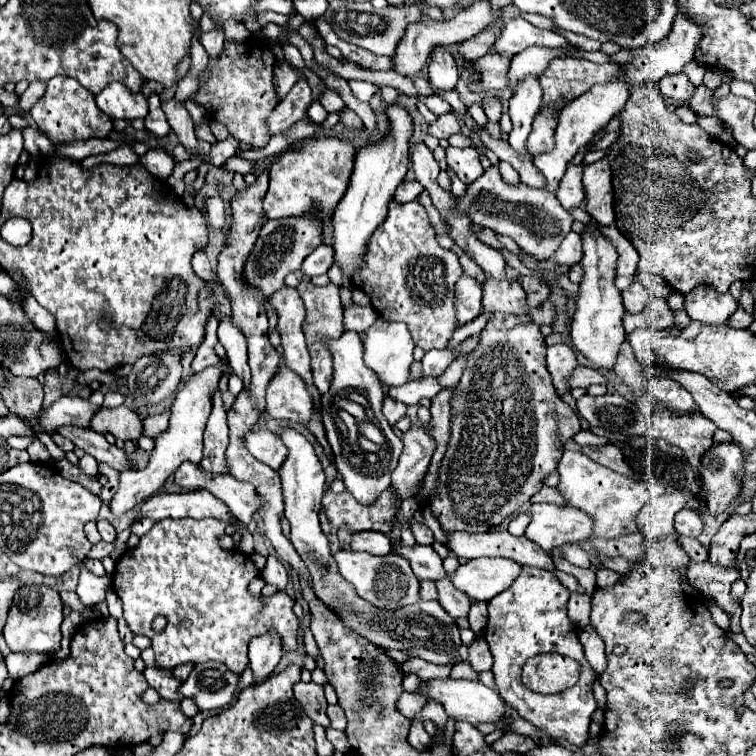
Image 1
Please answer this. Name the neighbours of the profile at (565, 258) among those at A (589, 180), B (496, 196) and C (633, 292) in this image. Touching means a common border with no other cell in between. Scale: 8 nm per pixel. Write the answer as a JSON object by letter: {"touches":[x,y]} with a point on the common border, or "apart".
{"A":"apart","B":{"touches":[559,244]},"C":"apart"}

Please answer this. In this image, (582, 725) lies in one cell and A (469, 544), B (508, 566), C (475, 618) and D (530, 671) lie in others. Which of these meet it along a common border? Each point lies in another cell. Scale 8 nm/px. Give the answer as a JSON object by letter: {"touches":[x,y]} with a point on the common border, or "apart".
{"A":{"touches":[537,567]},"B":{"touches":[508,587]},"C":{"touches":[487,618]},"D":{"touches":[550,693]}}

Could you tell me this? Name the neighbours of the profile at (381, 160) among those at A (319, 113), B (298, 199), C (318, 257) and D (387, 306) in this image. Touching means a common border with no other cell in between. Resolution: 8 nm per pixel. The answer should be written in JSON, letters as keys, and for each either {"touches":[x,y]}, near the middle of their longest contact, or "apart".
{"A":"apart","B":{"touches":[346,189]},"C":{"touches":[333,252]},"D":{"touches":[369,240]}}

